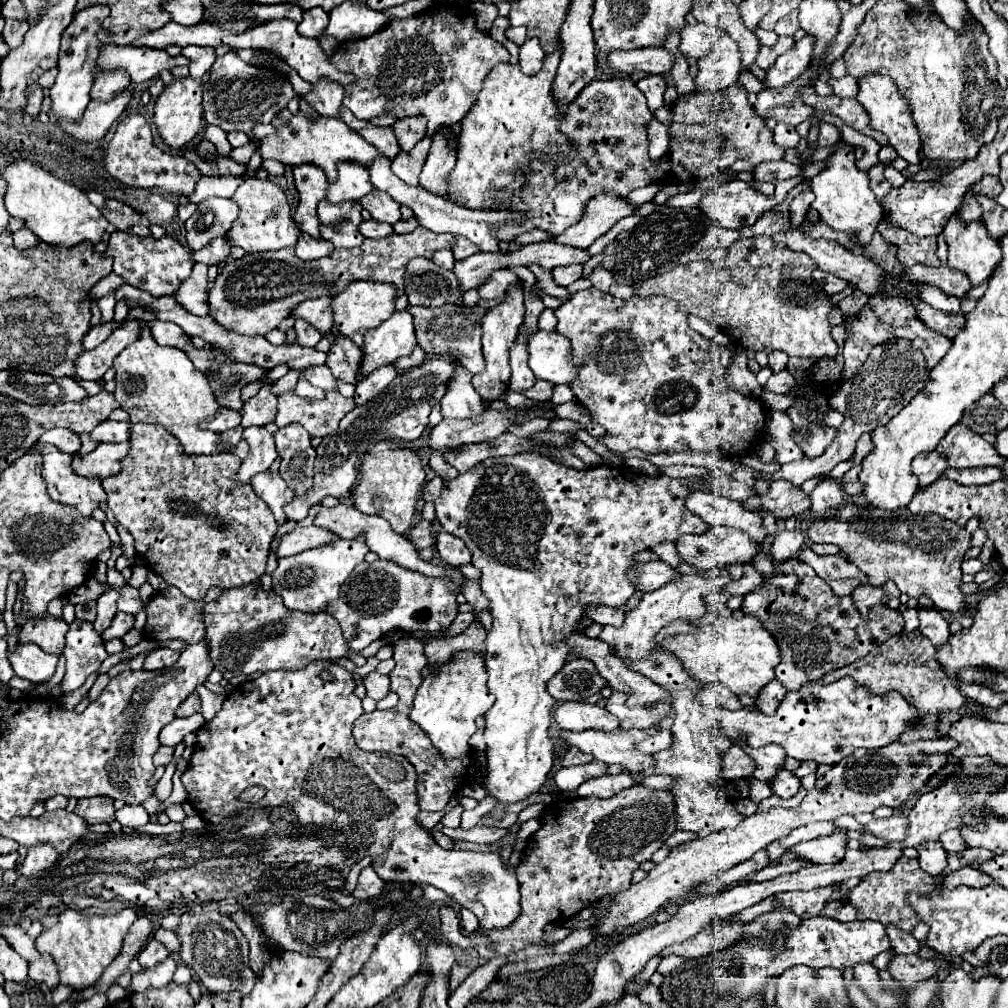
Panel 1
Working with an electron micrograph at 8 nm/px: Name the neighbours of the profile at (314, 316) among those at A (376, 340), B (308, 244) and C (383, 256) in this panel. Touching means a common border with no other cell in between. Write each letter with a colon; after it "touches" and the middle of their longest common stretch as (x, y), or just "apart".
A: apart
B: apart
C: touches (308, 299)

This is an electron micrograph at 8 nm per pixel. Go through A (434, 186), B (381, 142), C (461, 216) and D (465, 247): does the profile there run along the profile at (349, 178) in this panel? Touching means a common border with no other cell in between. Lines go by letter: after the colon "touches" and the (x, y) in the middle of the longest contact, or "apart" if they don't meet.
A: apart
B: apart
C: touches (370, 179)
D: apart

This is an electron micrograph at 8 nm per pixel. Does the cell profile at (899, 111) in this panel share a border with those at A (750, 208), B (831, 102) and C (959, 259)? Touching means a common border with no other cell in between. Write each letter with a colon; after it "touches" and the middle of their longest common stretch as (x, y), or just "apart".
A: apart
B: touches (870, 121)
C: apart

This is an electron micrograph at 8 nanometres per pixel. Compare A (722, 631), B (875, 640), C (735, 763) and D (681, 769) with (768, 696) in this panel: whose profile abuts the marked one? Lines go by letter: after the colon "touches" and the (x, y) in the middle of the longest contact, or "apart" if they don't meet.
A: touches (764, 687)
B: touches (782, 683)
C: apart
D: apart

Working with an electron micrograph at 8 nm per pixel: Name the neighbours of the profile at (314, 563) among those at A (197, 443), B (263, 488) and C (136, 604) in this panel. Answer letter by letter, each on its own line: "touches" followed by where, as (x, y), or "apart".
A: apart
B: apart
C: apart

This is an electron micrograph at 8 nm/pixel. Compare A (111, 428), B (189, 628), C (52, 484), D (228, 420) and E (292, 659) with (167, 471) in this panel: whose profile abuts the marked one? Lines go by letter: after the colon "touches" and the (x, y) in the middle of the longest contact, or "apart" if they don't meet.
A: touches (129, 432)
B: touches (191, 597)
C: touches (104, 490)
D: apart
E: touches (239, 586)

